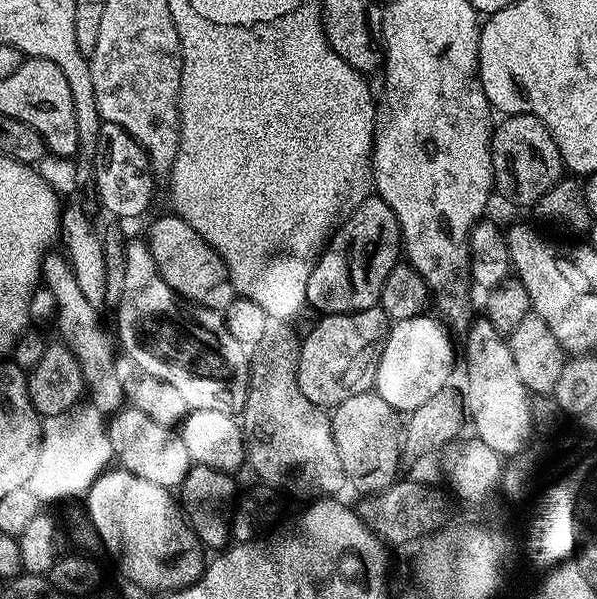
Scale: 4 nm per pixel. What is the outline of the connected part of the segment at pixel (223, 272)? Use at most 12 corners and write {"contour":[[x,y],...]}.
{"contour":[[184,217],[145,234],[175,293],[210,309],[237,294],[226,263]]}

